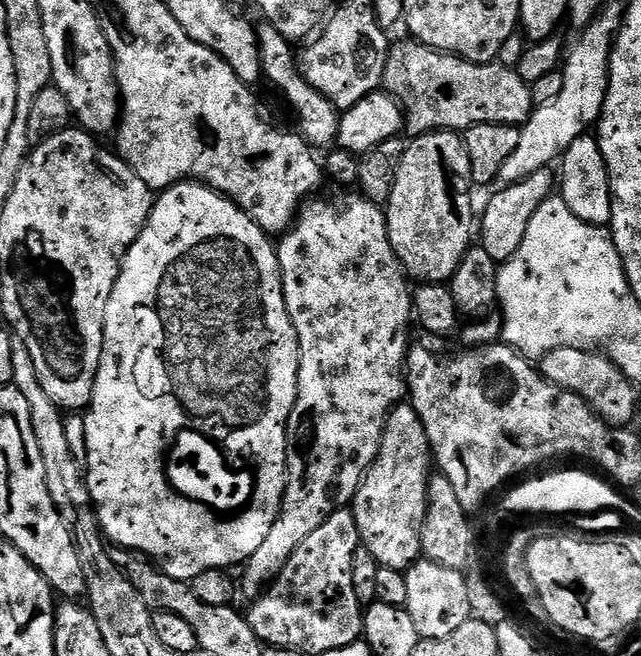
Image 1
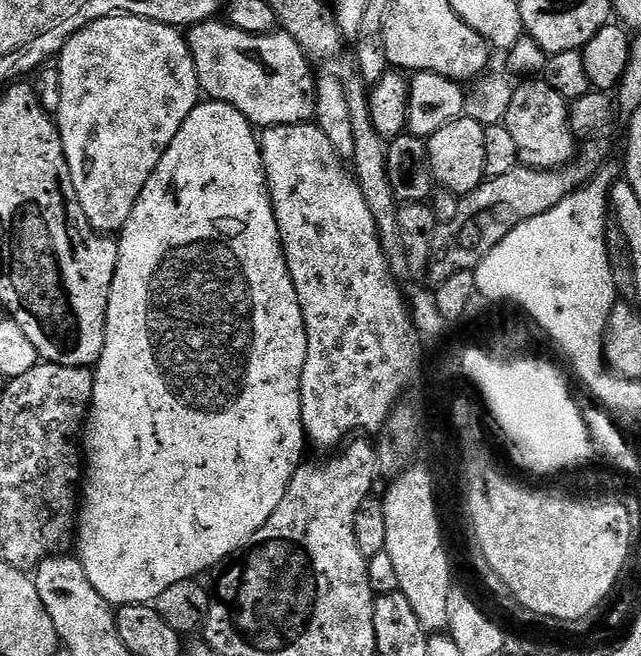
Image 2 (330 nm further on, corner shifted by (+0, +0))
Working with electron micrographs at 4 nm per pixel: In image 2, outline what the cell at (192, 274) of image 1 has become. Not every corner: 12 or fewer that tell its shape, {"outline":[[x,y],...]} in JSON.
{"outline":[[197,104],[119,233],[74,544],[113,606],[302,466],[258,132]]}

